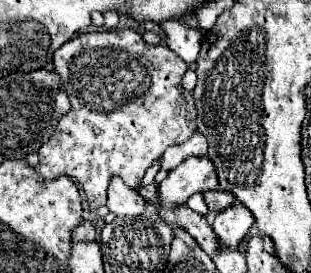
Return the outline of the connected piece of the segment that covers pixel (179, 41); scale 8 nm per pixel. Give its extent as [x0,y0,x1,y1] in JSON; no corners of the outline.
[163,20,201,64]

